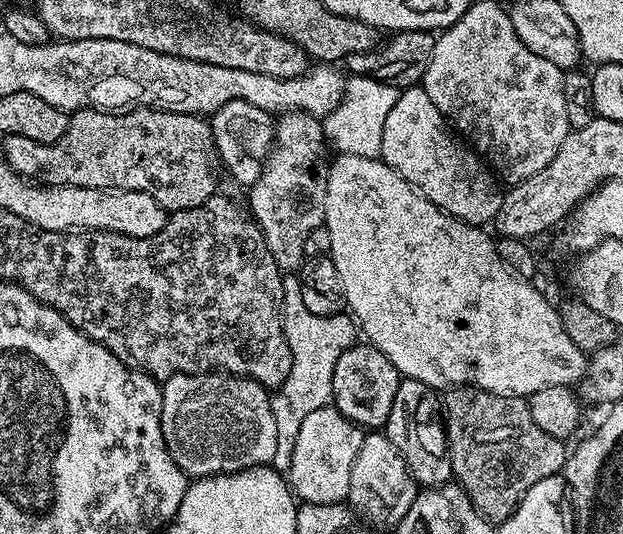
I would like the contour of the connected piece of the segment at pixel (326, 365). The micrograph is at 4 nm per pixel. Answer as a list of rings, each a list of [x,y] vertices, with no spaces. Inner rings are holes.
[[[287,274],[282,280],[284,282],[282,316],[284,336],[291,346],[291,374],[287,374],[279,391],[272,397],[277,439],[272,467],[285,474],[291,466],[291,454],[295,450],[295,438],[299,438],[299,426],[303,426],[303,418],[307,418],[307,414],[311,414],[314,410],[326,407],[332,401],[332,374],[335,371],[335,362],[344,351],[356,343],[357,324],[352,315],[345,312],[335,315],[313,314],[303,302],[300,277]]]

